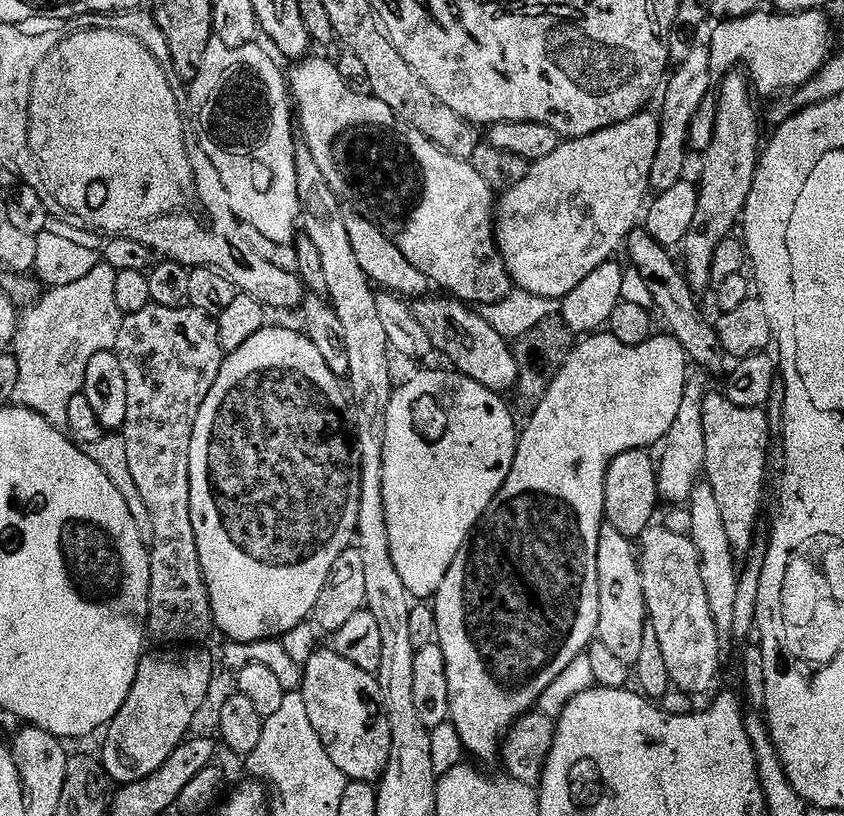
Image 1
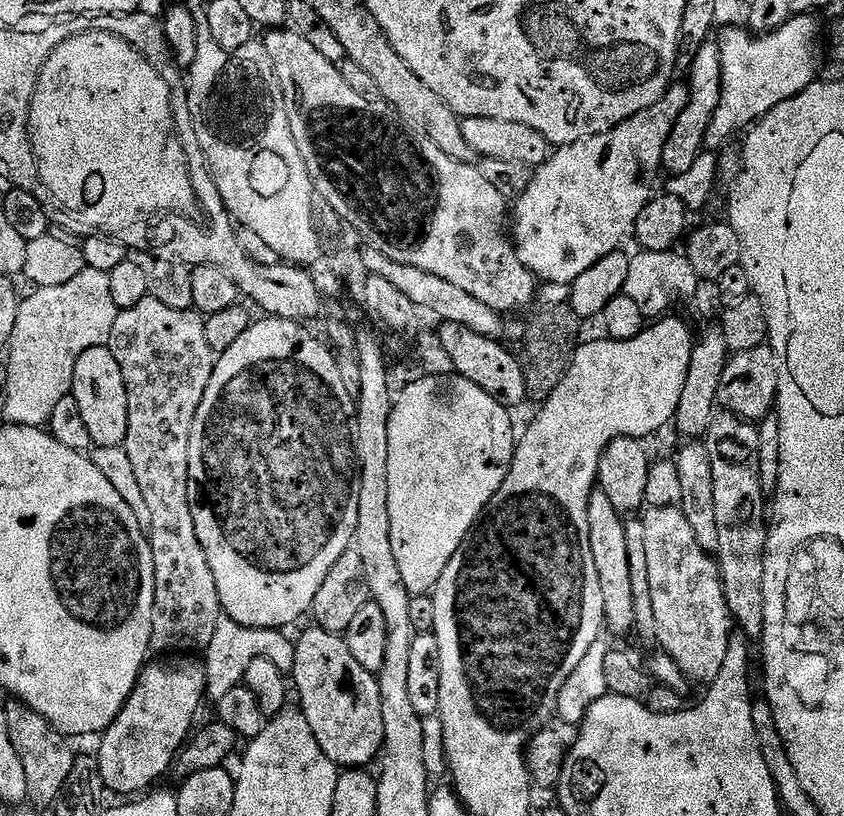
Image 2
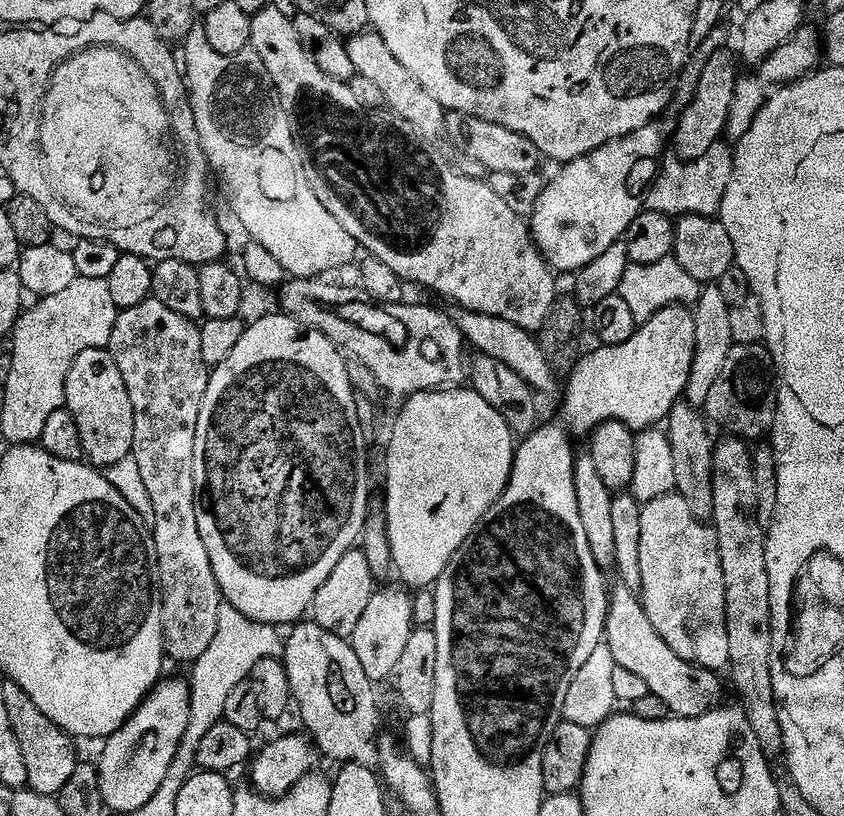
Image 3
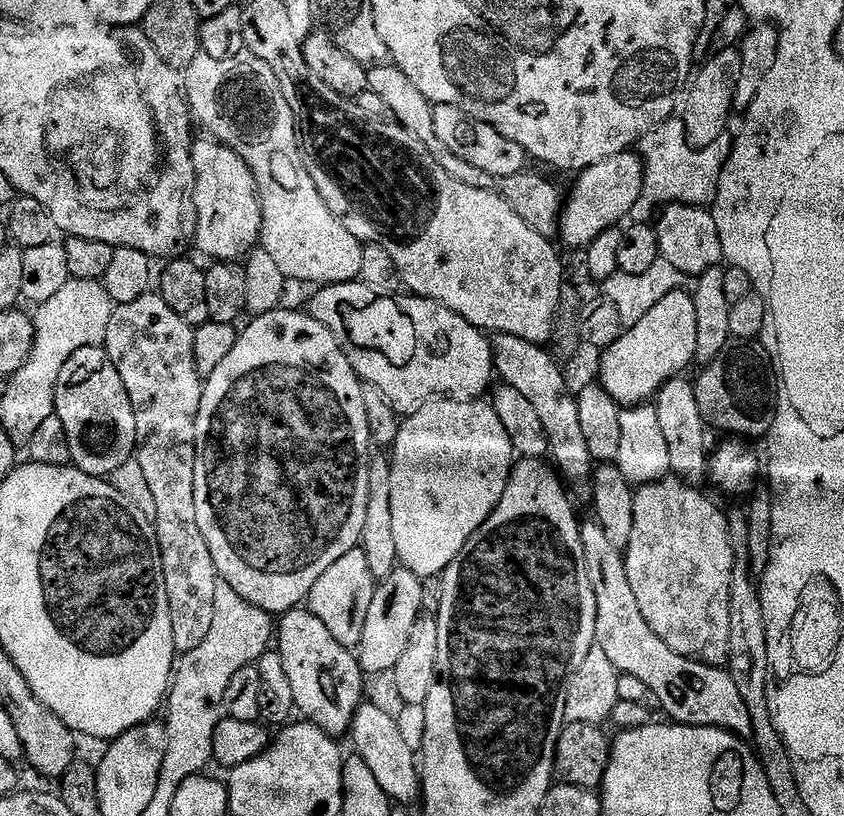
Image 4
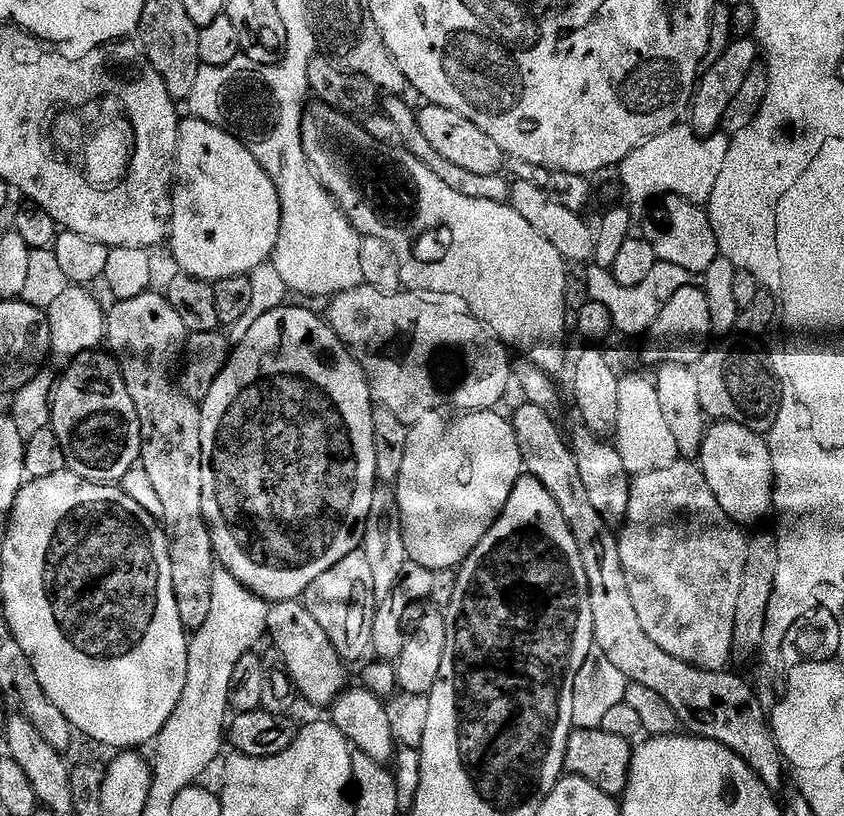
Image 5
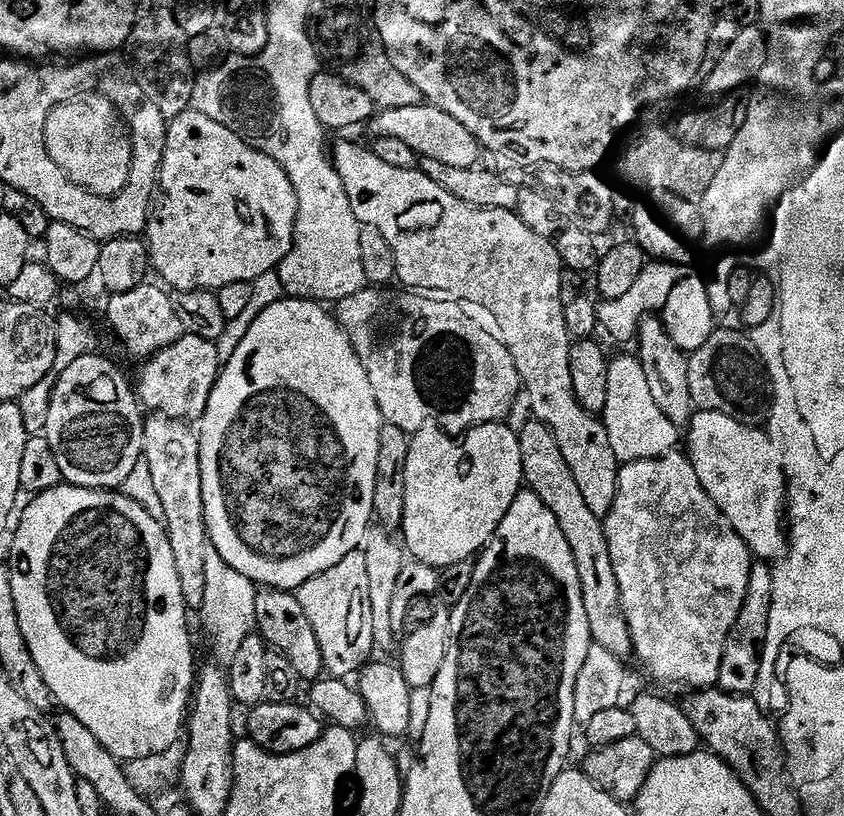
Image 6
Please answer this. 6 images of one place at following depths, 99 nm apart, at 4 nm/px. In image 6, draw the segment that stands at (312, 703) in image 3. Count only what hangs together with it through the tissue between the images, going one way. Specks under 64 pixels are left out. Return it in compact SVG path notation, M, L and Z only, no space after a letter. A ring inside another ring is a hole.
M261 587L254 598L254 618L259 639L284 656L290 666L298 670L301 681L315 682L321 679L324 672L322 650L318 646L318 638L314 638L314 626L310 626L306 610L302 610L302 602L295 591Z

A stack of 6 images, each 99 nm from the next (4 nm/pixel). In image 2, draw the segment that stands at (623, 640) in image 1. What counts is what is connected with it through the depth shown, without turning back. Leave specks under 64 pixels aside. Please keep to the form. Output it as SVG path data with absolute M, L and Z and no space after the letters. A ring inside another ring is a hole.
M593 490L588 499L590 514L590 554L594 554L594 566L598 570L598 583L602 585L602 610L607 631L616 636L631 633L636 626L634 618L634 593L630 587L630 553L626 550L625 517L614 510L610 498L599 490Z

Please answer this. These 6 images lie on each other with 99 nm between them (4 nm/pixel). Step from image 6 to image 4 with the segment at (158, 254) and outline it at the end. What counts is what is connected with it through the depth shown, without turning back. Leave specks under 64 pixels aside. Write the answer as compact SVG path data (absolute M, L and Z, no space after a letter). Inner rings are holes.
M197 139L191 145L191 175L194 177L194 183L190 188L190 204L191 207L192 204L196 207L196 248L202 255L209 256L209 261L236 262L247 257L248 253L260 244L260 231L262 230L260 193L256 190L256 179L250 166L242 162L238 153L230 150L225 144L221 144L219 140L203 139Z

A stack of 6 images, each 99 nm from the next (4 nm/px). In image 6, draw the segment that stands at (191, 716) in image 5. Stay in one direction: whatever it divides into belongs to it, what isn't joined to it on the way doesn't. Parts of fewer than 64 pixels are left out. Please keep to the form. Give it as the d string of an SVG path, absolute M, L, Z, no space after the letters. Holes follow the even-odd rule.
M208 547L204 559L206 573L206 598L204 605L198 609L198 616L204 619L204 632L212 639L212 646L218 652L231 654L241 648L248 636L256 632L254 618L254 598L258 588L246 574L238 574L218 550Z

